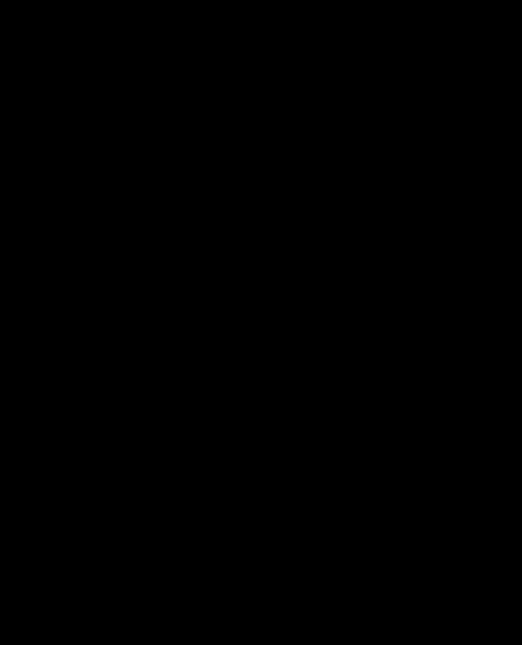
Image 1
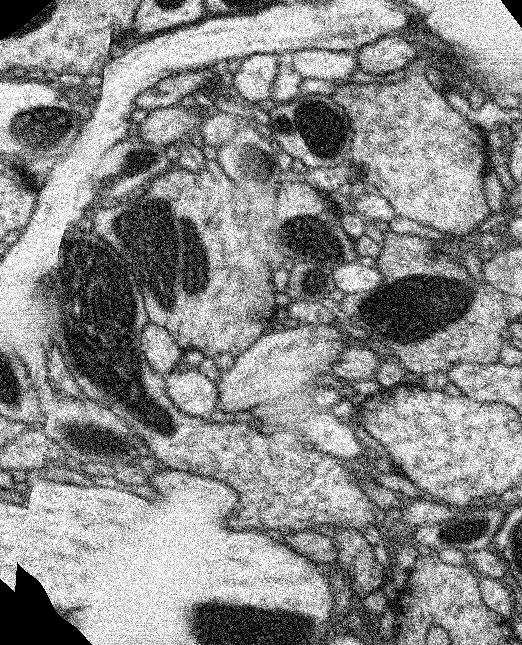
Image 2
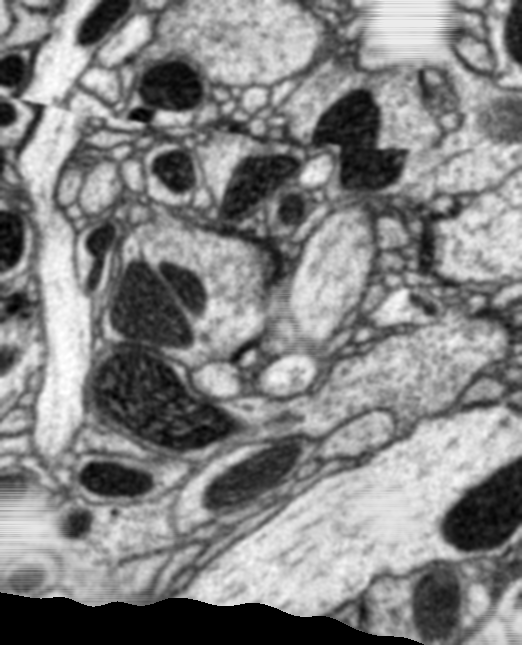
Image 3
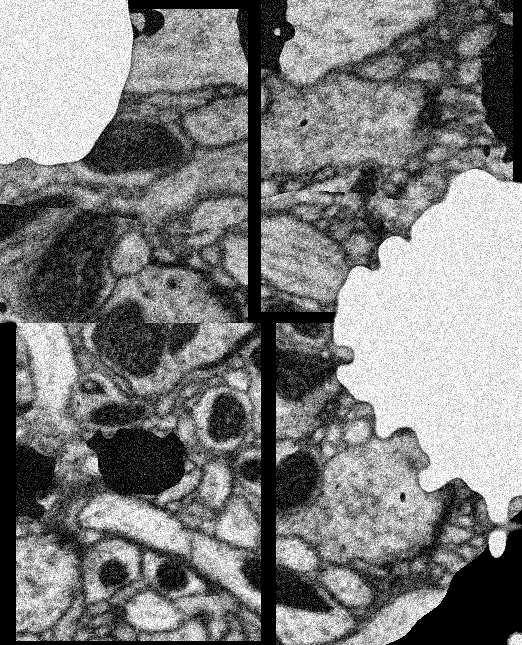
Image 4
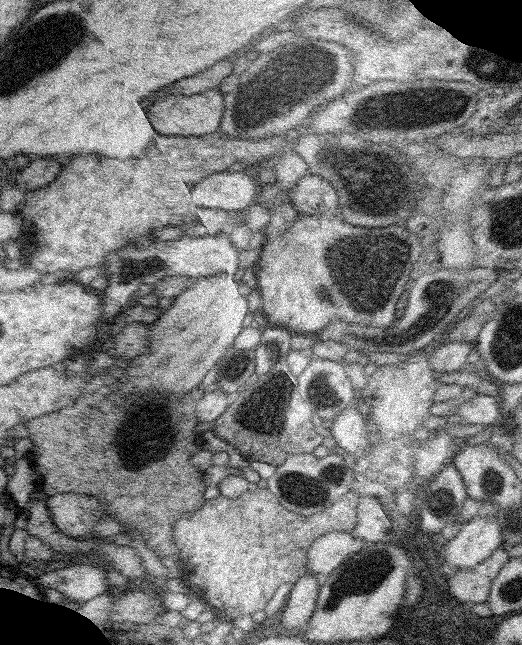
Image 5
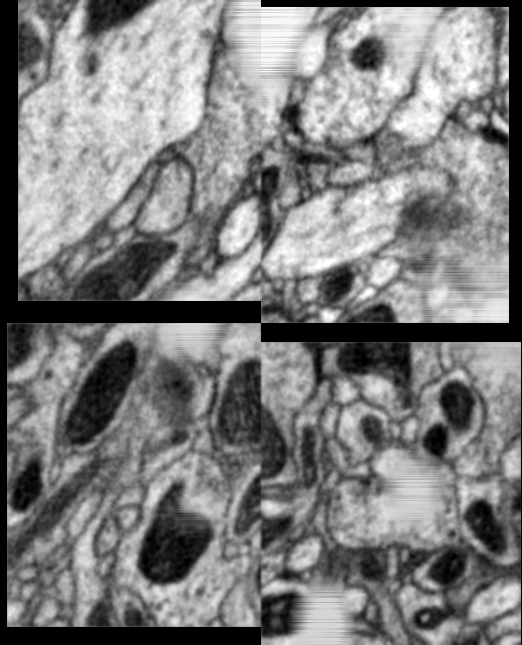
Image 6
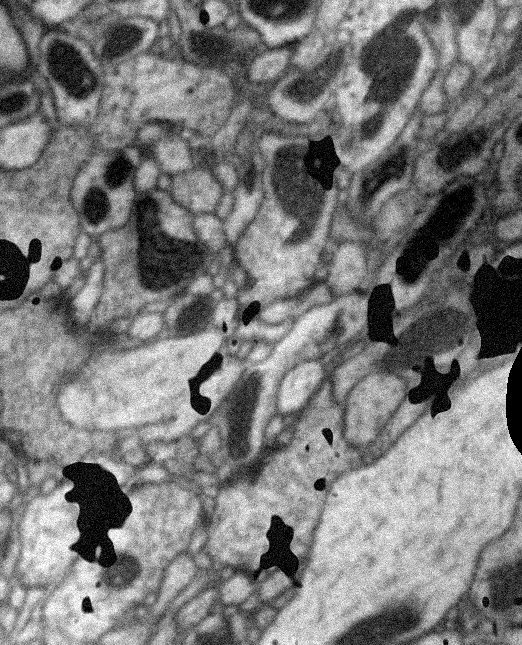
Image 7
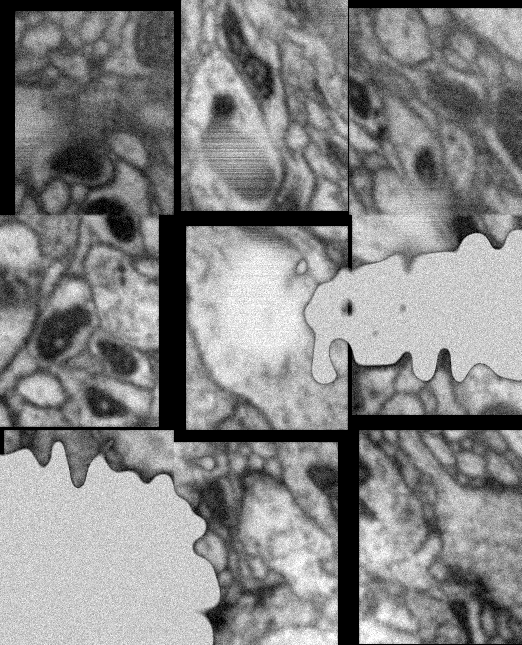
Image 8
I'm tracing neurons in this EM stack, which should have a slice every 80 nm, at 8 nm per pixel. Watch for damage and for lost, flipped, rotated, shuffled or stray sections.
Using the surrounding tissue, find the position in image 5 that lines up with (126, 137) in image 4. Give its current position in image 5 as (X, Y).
(279, 75)

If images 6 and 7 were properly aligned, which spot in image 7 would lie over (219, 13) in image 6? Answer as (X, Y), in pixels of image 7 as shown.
(305, 594)

